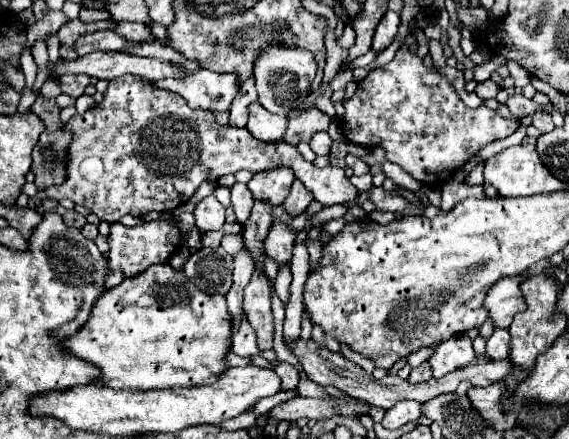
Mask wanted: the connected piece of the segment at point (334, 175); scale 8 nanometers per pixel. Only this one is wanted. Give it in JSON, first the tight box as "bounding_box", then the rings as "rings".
{"bounding_box":[45,75,359,223],"rings":[[[123,75],[119,79],[113,79],[105,91],[103,101],[93,105],[85,113],[73,115],[67,121],[65,129],[73,133],[73,141],[69,147],[67,179],[61,187],[49,187],[45,193],[49,199],[55,201],[71,199],[75,205],[87,207],[91,213],[107,223],[115,223],[123,215],[139,217],[149,211],[173,211],[179,205],[187,203],[203,181],[215,181],[221,175],[237,173],[241,169],[259,173],[275,167],[289,167],[293,175],[313,193],[315,201],[319,201],[323,207],[351,203],[359,195],[343,169],[331,165],[317,169],[309,161],[305,161],[293,145],[285,141],[267,145],[251,139],[251,133],[247,129],[219,125],[209,111],[205,113],[189,109],[187,103],[183,103],[181,95],[157,89],[151,83],[143,83],[143,79],[135,79],[135,75]]]}

